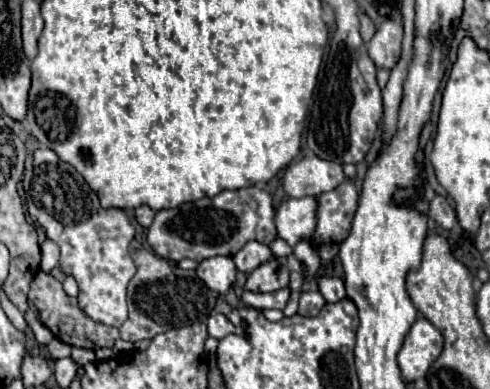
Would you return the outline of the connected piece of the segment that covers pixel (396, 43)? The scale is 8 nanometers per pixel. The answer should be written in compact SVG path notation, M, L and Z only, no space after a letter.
M386 20L368 42L368 54L378 68L394 68L402 50L402 24Z

